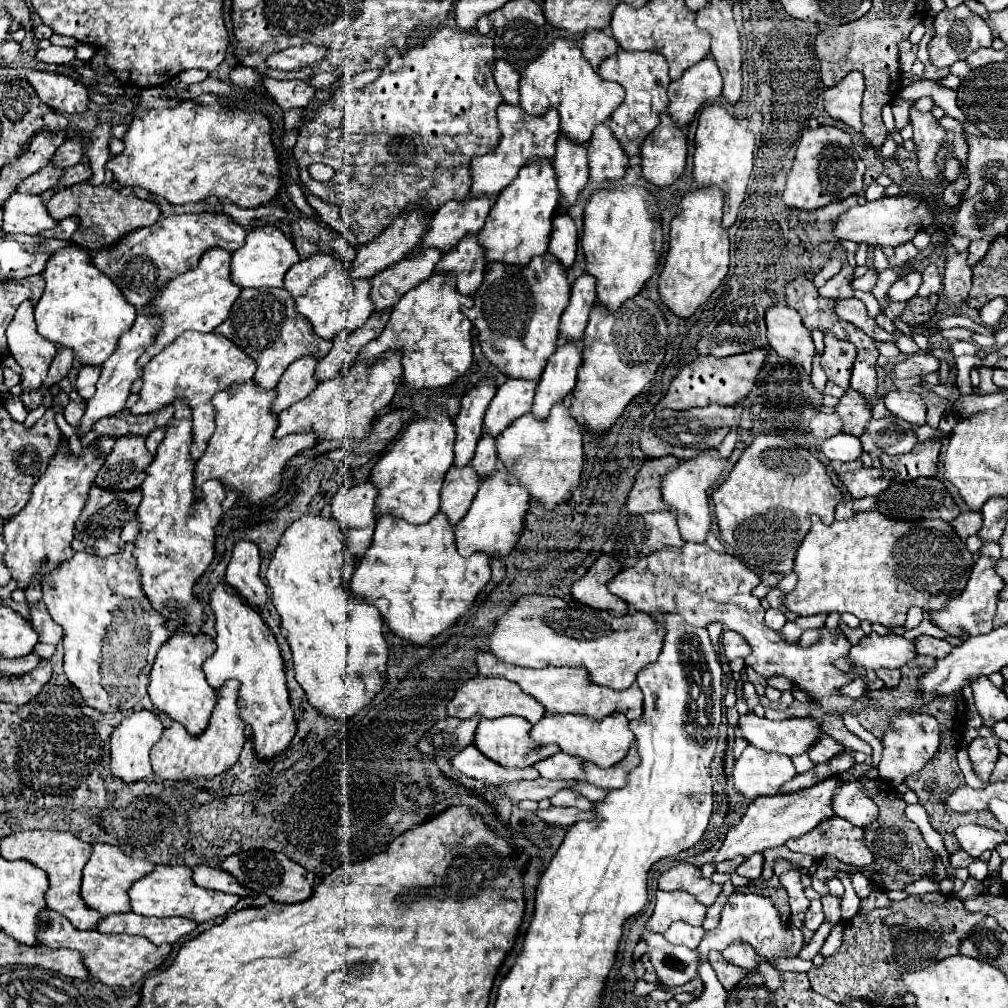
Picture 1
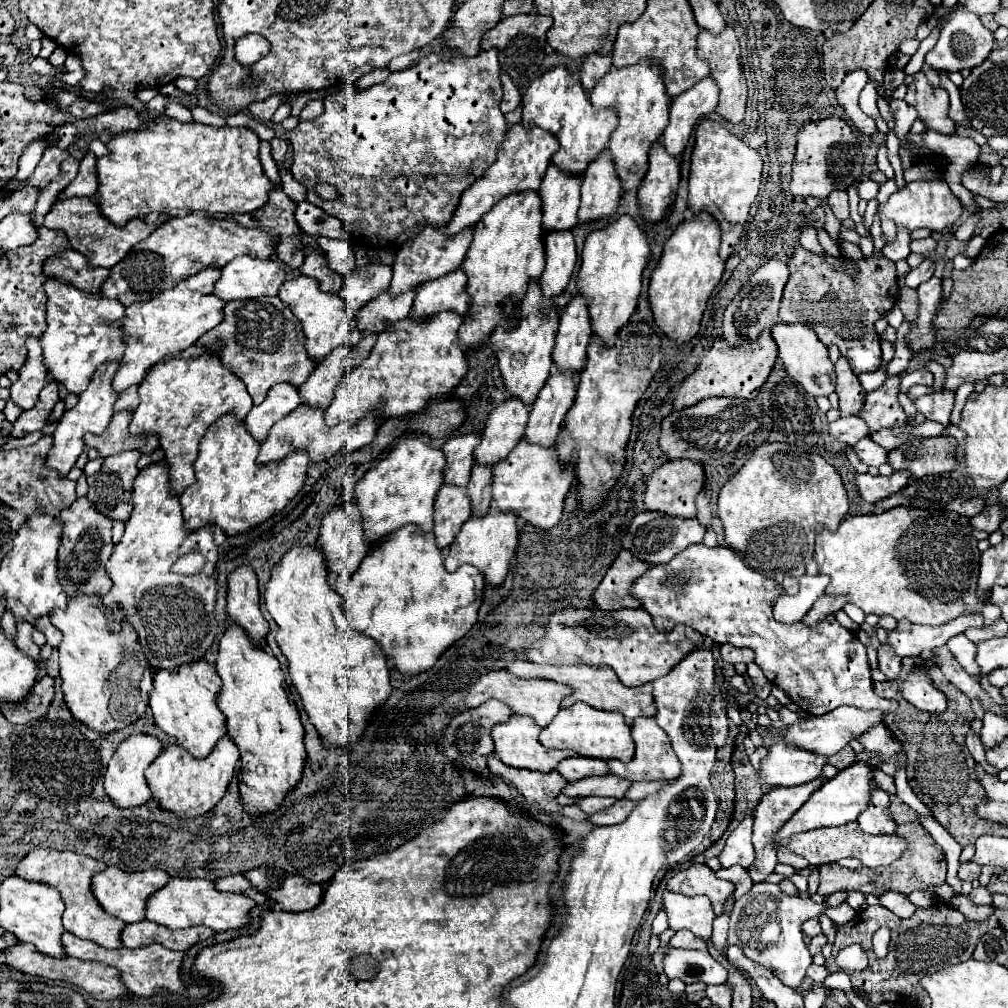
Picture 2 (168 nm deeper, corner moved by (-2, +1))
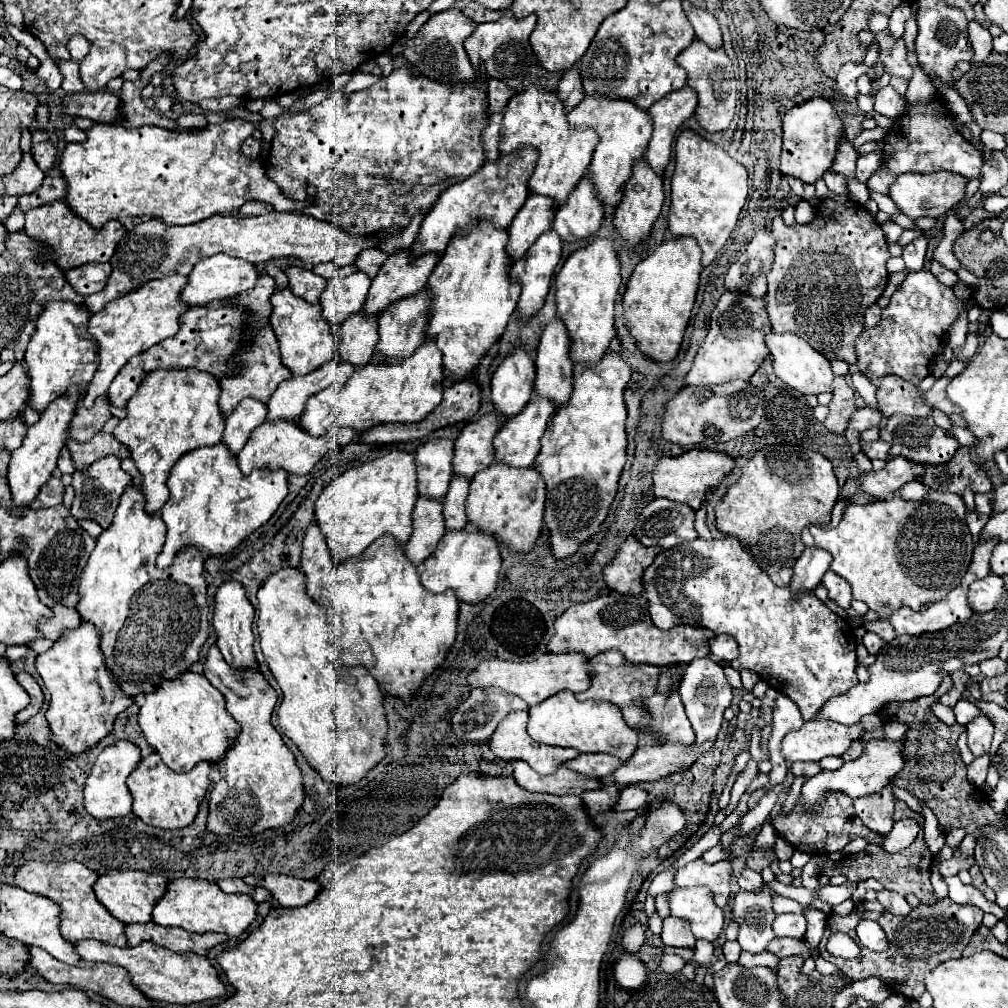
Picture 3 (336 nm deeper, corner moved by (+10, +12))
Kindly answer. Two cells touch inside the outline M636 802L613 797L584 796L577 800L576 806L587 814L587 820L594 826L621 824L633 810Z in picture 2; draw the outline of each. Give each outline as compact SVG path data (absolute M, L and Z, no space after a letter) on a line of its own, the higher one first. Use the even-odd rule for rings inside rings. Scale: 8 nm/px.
M584 796L577 800L576 806L588 815L611 807L615 801L613 797Z
M624 797L616 799L611 807L593 814L588 814L587 820L591 822L591 824L594 824L595 827L621 824L622 821L626 820L629 813L631 813L634 805L636 805L636 802L625 799Z

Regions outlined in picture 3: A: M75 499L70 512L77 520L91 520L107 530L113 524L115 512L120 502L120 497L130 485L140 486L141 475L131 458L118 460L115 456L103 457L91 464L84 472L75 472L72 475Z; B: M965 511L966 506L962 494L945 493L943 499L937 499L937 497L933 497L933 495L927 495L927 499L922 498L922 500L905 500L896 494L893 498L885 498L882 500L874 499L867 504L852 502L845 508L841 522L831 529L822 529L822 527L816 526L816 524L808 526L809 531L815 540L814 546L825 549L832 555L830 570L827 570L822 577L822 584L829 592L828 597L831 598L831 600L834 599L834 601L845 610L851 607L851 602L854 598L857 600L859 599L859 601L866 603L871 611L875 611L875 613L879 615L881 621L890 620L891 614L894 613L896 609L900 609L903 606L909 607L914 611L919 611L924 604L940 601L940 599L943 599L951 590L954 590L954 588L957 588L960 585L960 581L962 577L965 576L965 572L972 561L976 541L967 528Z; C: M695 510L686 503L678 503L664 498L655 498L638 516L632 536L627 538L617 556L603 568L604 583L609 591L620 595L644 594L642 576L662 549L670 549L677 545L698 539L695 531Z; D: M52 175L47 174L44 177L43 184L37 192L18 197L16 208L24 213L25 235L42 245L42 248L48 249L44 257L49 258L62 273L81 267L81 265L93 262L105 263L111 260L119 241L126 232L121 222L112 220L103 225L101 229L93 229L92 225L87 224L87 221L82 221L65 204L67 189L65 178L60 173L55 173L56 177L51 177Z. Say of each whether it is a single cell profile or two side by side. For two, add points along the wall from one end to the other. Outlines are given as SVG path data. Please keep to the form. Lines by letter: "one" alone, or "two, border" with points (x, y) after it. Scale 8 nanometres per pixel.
A: two, border (120, 460), (120, 467), (130, 476), (134, 484)
B: two, border (829, 570), (836, 572), (849, 583), (851, 594), (854, 597)
C: two, border (632, 536), (647, 546), (655, 545), (662, 548)
D: two, border (63, 200), (55, 200), (46, 205), (33, 207), (24, 214)

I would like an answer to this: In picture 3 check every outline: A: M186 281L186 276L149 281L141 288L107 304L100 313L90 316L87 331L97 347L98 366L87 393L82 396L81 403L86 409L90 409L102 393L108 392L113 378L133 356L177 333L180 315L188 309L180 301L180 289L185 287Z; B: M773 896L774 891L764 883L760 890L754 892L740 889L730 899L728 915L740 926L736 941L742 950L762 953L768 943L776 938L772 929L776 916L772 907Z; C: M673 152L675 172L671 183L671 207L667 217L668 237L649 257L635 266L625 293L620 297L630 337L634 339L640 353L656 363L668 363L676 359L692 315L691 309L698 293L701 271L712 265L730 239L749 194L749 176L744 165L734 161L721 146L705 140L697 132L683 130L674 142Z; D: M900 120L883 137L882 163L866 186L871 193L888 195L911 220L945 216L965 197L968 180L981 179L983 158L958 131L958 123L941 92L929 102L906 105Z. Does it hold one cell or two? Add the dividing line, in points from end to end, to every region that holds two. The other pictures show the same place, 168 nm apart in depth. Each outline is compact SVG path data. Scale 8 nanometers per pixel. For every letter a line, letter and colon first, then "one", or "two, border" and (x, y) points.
A: one
B: one
C: two, border (668, 237), (681, 238), (690, 236), (694, 239), (701, 251), (700, 264), (703, 267)
D: two, border (967, 180), (958, 172), (950, 170), (905, 172), (888, 188), (888, 194)

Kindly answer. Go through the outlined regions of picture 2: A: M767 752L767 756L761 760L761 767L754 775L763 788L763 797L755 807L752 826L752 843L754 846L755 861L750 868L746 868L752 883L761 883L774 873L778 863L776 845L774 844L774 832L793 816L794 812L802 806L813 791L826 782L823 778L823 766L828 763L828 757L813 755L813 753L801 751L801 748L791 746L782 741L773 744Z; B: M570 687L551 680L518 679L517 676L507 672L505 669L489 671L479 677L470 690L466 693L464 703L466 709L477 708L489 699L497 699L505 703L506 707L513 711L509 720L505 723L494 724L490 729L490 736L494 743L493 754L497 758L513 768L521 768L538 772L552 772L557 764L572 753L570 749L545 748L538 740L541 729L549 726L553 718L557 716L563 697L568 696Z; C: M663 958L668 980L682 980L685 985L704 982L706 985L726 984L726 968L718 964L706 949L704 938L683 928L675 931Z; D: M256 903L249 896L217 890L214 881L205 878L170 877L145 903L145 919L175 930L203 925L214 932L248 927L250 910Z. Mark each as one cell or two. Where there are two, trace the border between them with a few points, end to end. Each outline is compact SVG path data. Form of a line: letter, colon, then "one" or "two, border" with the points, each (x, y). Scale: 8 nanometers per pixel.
A: two, border (821, 775), (804, 783), (774, 787), (764, 792)
B: two, border (513, 715), (529, 716), (541, 728)
C: two, border (670, 947), (688, 948), (706, 949)
D: one

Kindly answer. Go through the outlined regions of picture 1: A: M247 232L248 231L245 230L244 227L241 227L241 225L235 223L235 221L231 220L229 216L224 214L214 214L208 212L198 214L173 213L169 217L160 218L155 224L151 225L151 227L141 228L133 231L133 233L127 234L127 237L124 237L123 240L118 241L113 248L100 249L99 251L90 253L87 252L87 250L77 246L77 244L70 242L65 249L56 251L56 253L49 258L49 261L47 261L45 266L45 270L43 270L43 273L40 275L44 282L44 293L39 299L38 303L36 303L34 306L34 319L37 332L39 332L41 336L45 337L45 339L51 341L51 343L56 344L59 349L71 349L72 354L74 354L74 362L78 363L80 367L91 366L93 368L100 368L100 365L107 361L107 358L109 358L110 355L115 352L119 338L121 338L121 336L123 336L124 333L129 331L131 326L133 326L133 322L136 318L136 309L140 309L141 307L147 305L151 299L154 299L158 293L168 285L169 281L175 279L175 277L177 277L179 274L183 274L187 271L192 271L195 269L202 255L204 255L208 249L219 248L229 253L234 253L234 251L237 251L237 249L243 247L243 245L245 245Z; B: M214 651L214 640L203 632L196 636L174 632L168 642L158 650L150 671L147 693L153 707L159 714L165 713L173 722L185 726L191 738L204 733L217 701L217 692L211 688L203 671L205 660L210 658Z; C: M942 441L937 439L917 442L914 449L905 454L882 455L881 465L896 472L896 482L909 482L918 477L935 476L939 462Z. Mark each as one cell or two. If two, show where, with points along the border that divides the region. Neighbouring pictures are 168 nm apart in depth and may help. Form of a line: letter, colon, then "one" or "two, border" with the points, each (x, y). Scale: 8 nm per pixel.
A: two, border (91, 253), (91, 261), (124, 295), (126, 300), (136, 308)
B: one
C: one

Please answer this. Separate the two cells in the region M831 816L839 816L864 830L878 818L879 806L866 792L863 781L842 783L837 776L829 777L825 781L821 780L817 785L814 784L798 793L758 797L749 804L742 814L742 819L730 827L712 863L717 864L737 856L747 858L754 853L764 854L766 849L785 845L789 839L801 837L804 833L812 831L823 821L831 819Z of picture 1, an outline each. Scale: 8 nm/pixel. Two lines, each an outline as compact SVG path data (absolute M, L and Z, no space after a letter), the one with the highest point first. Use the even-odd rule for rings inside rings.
M837 776L829 777L817 785L787 795L775 794L752 800L742 814L742 819L731 826L726 839L714 857L712 863L719 863L734 857L750 857L754 853L764 854L766 849L785 845L789 839L795 839L812 831L814 827L835 816L833 796L842 784Z
M863 781L843 782L833 796L835 816L850 821L856 827L865 827L879 816L879 806L866 792Z

